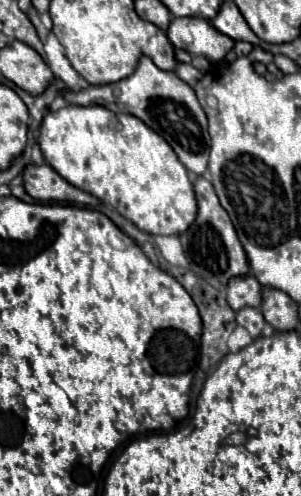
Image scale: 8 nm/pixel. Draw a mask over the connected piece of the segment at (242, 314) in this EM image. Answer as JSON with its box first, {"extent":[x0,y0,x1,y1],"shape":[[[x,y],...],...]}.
{"extent":[236,308,266,338],"shape":[[[242,308],[238,314],[236,314],[236,322],[240,326],[244,326],[252,338],[258,338],[262,334],[262,328],[266,324],[260,308]]]}

